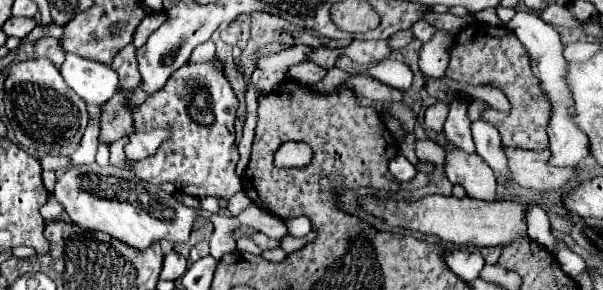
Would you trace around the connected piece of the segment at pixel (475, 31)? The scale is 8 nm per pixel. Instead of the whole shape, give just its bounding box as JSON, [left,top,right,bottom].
[447,21,549,149]

